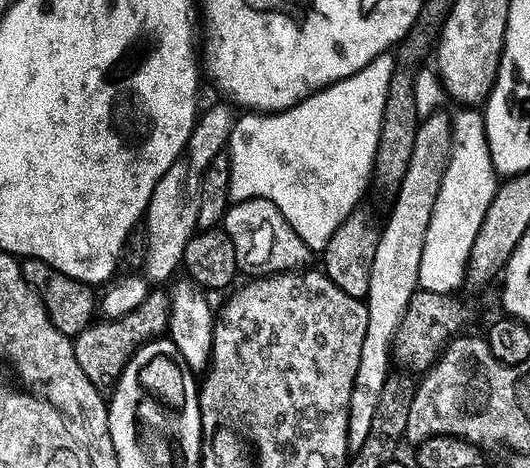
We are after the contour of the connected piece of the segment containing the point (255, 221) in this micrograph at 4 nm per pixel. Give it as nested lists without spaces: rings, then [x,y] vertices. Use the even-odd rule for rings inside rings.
[[[250,199],[235,202],[224,217],[222,226],[224,233],[230,235],[230,243],[234,243],[234,252],[238,254],[238,267],[241,274],[248,279],[276,277],[279,273],[299,273],[307,270],[314,260],[314,254],[290,223],[266,199]]]

